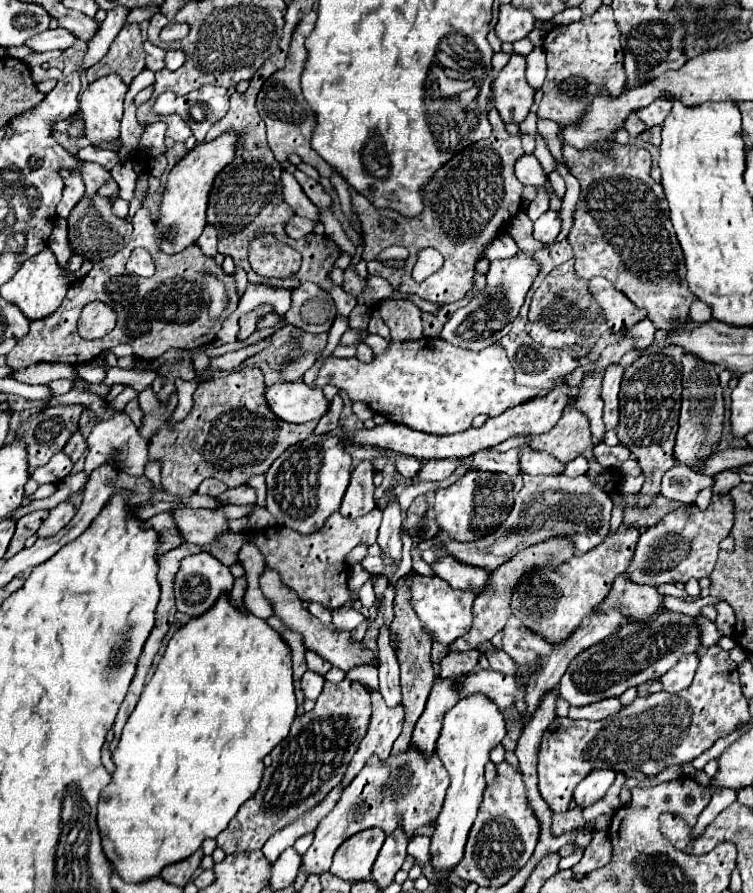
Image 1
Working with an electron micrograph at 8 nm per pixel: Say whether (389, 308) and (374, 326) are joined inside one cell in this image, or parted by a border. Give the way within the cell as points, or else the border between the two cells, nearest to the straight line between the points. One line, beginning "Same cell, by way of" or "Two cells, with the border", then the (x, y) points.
Two cells, with the border (374, 307), (381, 313), (381, 317), (387, 324), (387, 327), (391, 329), (391, 342)

